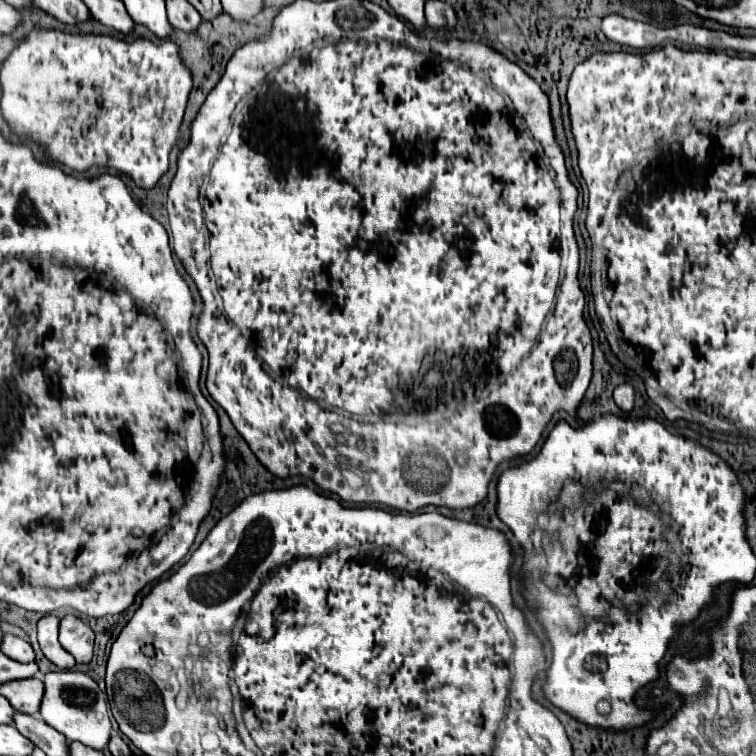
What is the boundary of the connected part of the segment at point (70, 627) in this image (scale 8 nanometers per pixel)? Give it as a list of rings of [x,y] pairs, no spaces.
[[[65,615],[59,625],[59,643],[69,651],[77,663],[91,663],[93,659],[93,629],[75,615]]]

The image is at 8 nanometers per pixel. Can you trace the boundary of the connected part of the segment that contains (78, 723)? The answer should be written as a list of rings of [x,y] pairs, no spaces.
[[[51,671],[45,675],[45,695],[41,701],[41,719],[63,733],[67,741],[79,741],[93,749],[103,749],[111,737],[111,719],[105,693],[99,685],[81,671]]]

